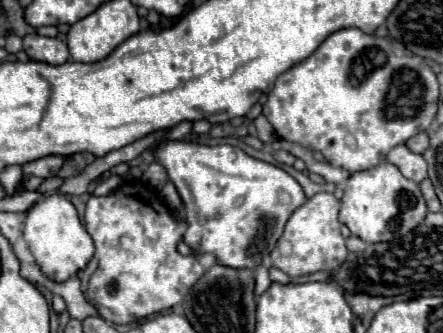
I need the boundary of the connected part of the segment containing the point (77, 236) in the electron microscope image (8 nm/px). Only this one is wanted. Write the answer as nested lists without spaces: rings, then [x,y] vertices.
[[[60,192],[44,196],[28,210],[24,220],[24,240],[28,242],[28,248],[42,272],[56,282],[64,282],[84,270],[94,254],[92,238],[82,226],[74,204]]]

